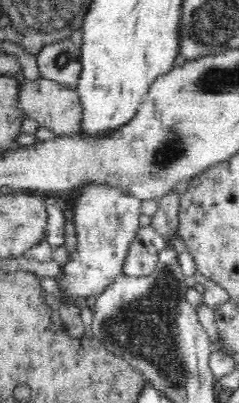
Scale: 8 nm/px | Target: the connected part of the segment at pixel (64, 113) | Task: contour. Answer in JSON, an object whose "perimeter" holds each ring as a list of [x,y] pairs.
{"perimeter":[[[42,78],[35,81],[24,80],[19,84],[18,90],[17,104],[24,117],[36,120],[39,126],[50,129],[56,135],[79,134],[82,107],[76,90]]]}

